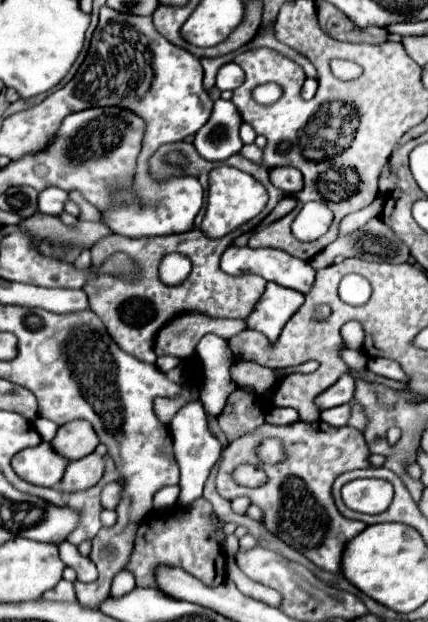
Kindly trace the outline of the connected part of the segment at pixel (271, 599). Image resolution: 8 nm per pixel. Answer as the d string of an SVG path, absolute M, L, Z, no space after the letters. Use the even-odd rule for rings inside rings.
M226 560L226 570L228 570L228 578L238 586L238 590L242 594L246 594L246 596L250 596L254 600L266 602L270 606L280 606L280 594L276 590L272 590L272 588L244 576L234 560Z

